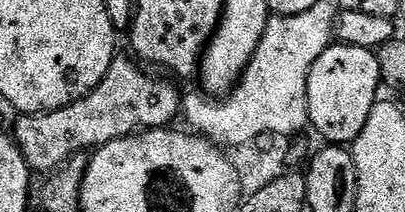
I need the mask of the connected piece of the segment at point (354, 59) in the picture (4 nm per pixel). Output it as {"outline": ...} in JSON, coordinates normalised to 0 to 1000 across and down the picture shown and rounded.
{"outline":[[[825,198],[768,307],[768,344],[758,363],[758,514],[763,519],[763,599],[783,613],[812,684],[869,684],[896,627],[896,590],[906,590],[906,552],[916,552],[916,514],[936,481],[931,425],[943,425],[933,245],[909,222],[879,222],[854,203]]]}

